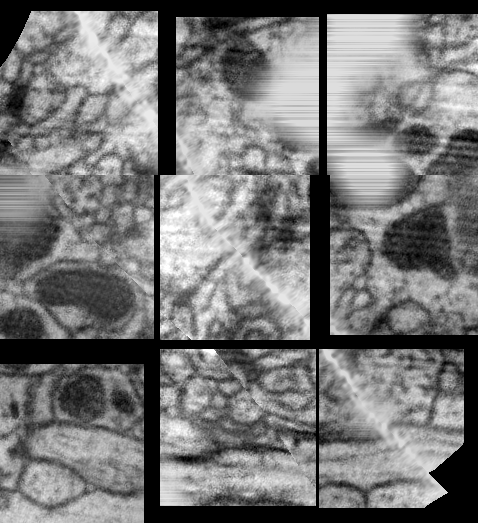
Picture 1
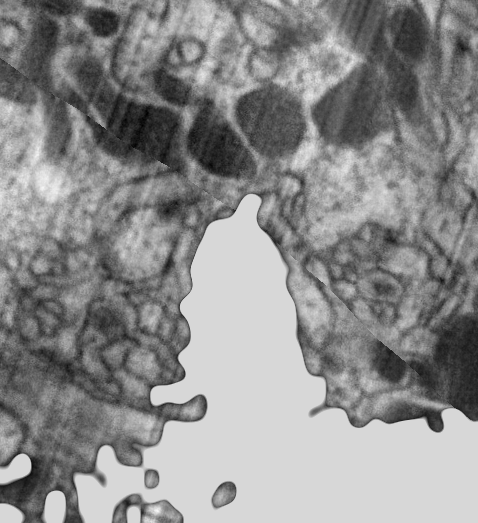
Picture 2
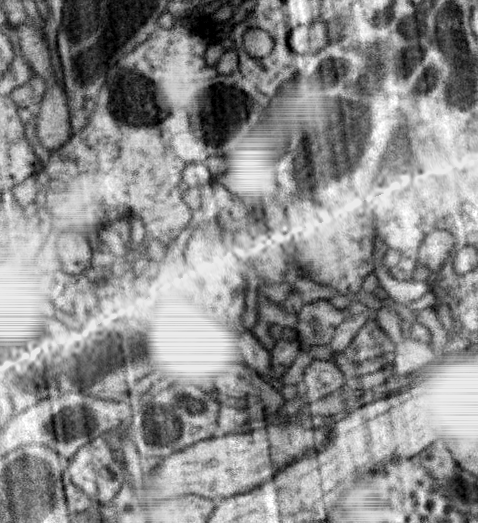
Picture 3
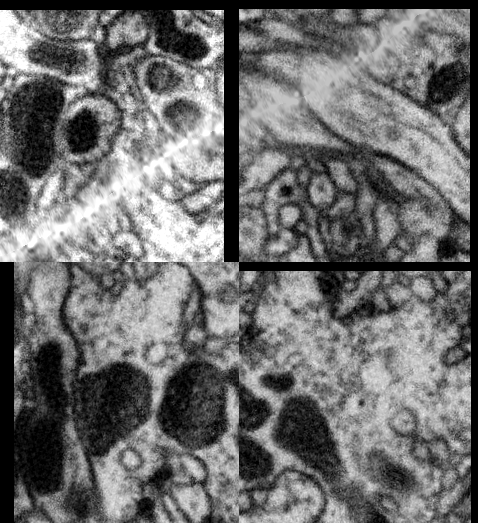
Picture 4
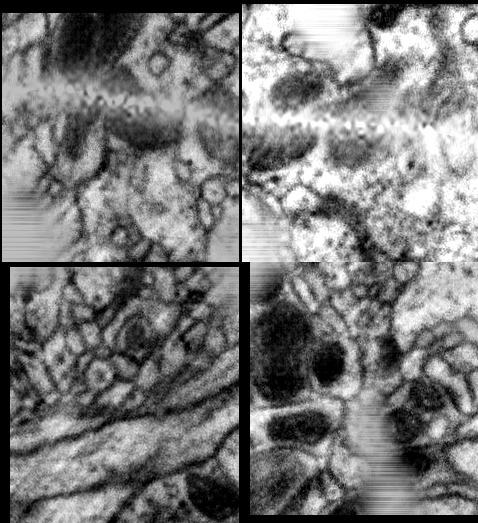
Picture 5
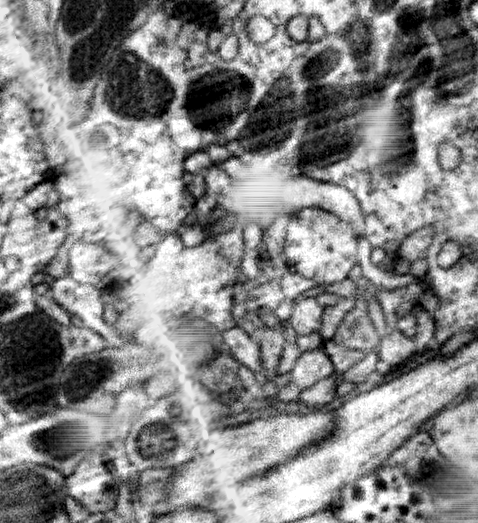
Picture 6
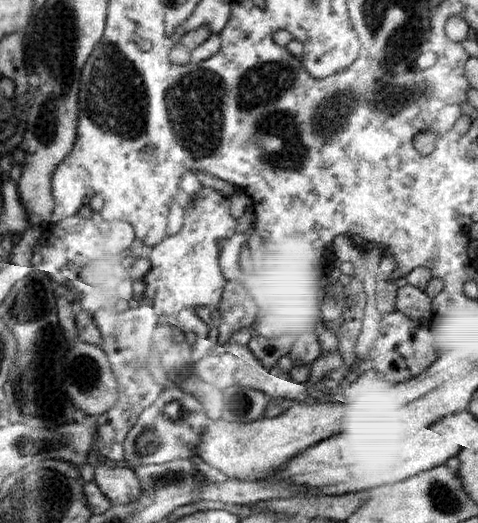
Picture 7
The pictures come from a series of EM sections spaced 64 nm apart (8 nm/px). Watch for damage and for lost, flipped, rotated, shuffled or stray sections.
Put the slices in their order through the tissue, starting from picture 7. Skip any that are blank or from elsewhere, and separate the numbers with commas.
7, 4, 5, 2, 6, 3, 1

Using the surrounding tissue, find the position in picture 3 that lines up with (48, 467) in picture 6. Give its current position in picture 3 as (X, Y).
(51, 453)

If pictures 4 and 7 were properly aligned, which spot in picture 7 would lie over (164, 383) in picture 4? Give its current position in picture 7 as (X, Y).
(164, 125)

